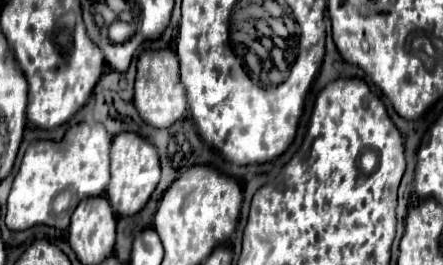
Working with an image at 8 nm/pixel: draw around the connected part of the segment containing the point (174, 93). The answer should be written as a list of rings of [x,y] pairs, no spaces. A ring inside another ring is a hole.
[[[145,49],[137,59],[135,77],[135,97],[133,103],[145,123],[153,127],[169,127],[175,119],[187,115],[185,87],[179,79],[179,57],[171,49]]]

